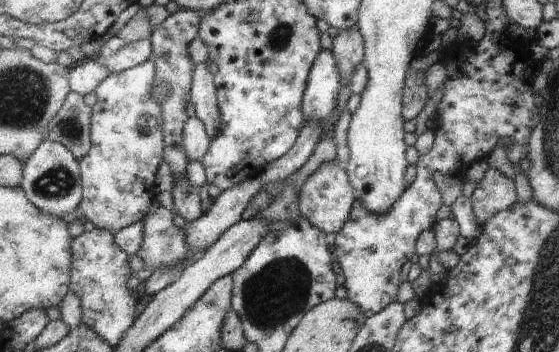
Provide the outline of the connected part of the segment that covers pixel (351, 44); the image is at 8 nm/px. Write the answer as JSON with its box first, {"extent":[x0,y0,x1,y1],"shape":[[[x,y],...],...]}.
{"extent":[331,25,365,86],"shape":[[[358,25],[341,30],[339,36],[334,39],[331,51],[342,76],[342,85],[349,86],[357,65],[364,64],[365,41]]]}

